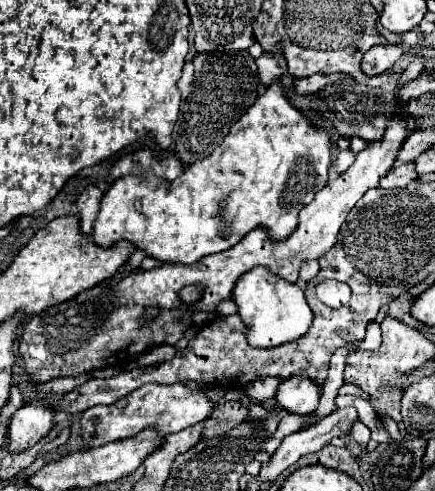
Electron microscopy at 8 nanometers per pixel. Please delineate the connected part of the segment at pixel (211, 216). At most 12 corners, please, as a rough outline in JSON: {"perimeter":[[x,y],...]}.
{"perimeter":[[274,80],[174,182],[114,180],[92,236],[194,264],[326,186],[328,130]]}

